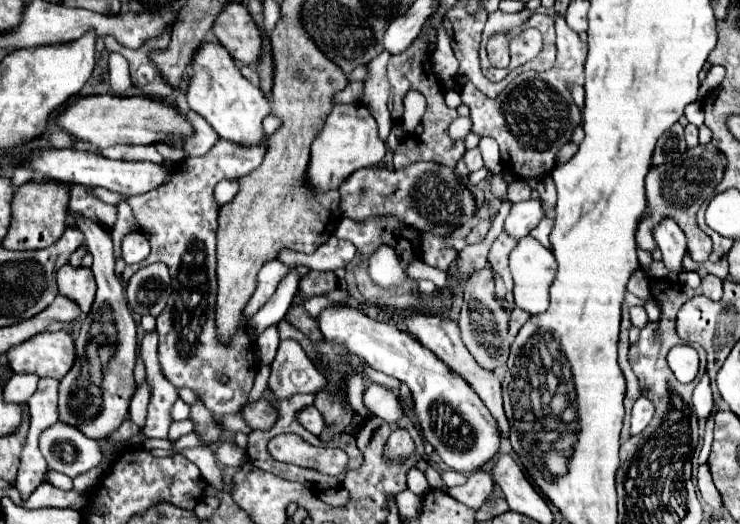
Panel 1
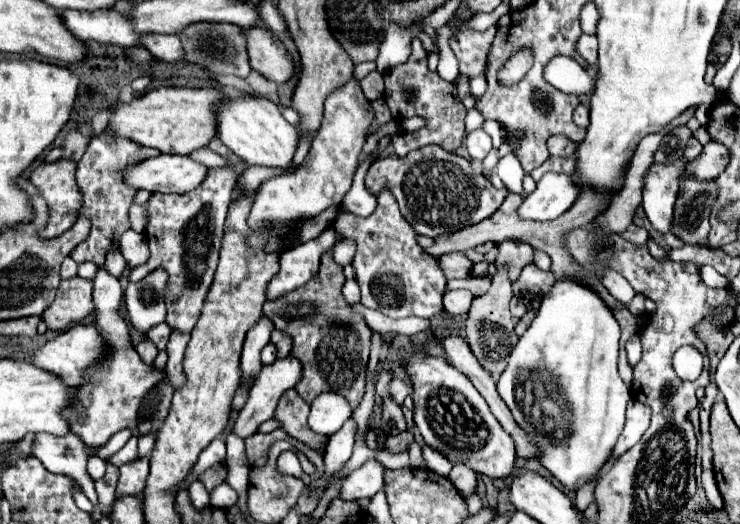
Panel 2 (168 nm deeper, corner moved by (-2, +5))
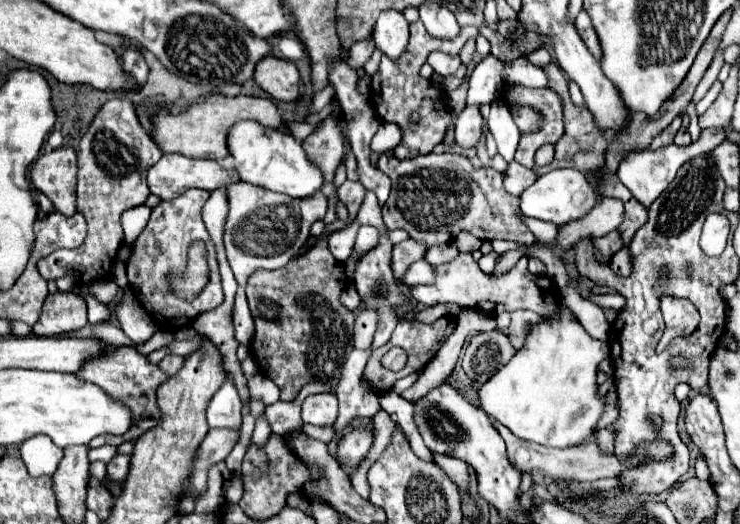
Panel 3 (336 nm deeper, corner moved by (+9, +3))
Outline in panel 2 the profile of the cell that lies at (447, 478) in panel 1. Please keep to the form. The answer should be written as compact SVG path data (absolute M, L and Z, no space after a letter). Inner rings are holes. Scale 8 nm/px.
M424 446L424 448L422 448L422 454L424 454L424 460L426 460L426 464L428 464L428 470L432 470L432 472L436 472L436 474L440 474L440 476L448 476L448 474L450 474L452 464L450 464L440 452L432 450L430 446Z

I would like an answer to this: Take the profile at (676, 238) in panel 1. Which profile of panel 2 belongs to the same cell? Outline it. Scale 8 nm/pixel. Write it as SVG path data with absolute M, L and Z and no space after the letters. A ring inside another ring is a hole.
M690 136L684 158L674 164L656 164L644 176L644 212L652 224L652 228L660 234L670 232L672 218L674 218L674 204L678 196L678 180L682 176L684 164L694 160L702 152L702 144Z

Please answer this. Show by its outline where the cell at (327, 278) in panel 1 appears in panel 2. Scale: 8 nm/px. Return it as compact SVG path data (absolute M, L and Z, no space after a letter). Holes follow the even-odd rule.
M328 250L322 256L320 272L304 286L288 292L288 296L264 302L264 314L272 316L274 326L290 334L294 340L292 354L300 356L304 368L302 380L300 384L296 384L296 392L308 404L312 404L312 400L322 392L336 392L344 396L354 410L364 396L372 330L366 326L364 318L358 316L342 298L342 284L342 266L332 260L332 254Z

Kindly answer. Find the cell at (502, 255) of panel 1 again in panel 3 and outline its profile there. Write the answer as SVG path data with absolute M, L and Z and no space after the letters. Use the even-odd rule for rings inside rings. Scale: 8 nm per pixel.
M459 254L453 262L439 264L433 270L435 270L433 284L427 284L427 286L419 284L419 286L411 288L411 298L423 306L433 306L439 302L455 302L455 304L461 304L463 308L477 308L477 310L483 310L487 314L495 314L498 311L513 312L513 310L525 308L525 310L537 312L541 316L551 316L561 302L561 294L557 294L557 292L545 294L537 286L537 278L527 270L527 258L521 258L503 276L485 274L479 268L479 264L473 260L471 254ZM545 296L553 296L553 300L545 298Z

